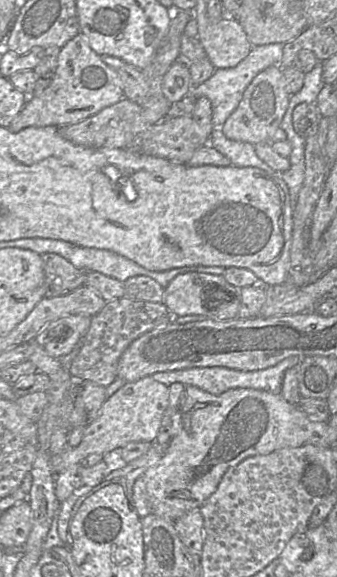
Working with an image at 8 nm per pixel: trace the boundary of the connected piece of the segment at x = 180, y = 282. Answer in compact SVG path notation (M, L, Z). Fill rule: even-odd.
M187 272L174 277L164 288L163 303L172 316L198 315L204 319L212 319L205 304L235 297L239 298L240 302L239 291L240 288L228 283L223 275ZM212 287L221 292L218 299L214 298L219 294L209 294Z

